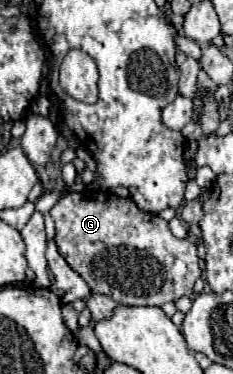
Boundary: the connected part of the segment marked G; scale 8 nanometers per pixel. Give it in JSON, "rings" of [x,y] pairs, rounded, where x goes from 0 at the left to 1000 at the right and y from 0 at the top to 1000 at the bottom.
{"rings":[[[442,508],[296,513],[219,556],[219,578],[236,588],[236,652],[253,679],[408,786],[476,791],[528,818],[700,818],[708,807],[751,807],[777,791],[828,786],[828,759],[863,738],[837,652],[794,636],[751,636],[691,578],[597,561],[562,529],[519,529]]]}

